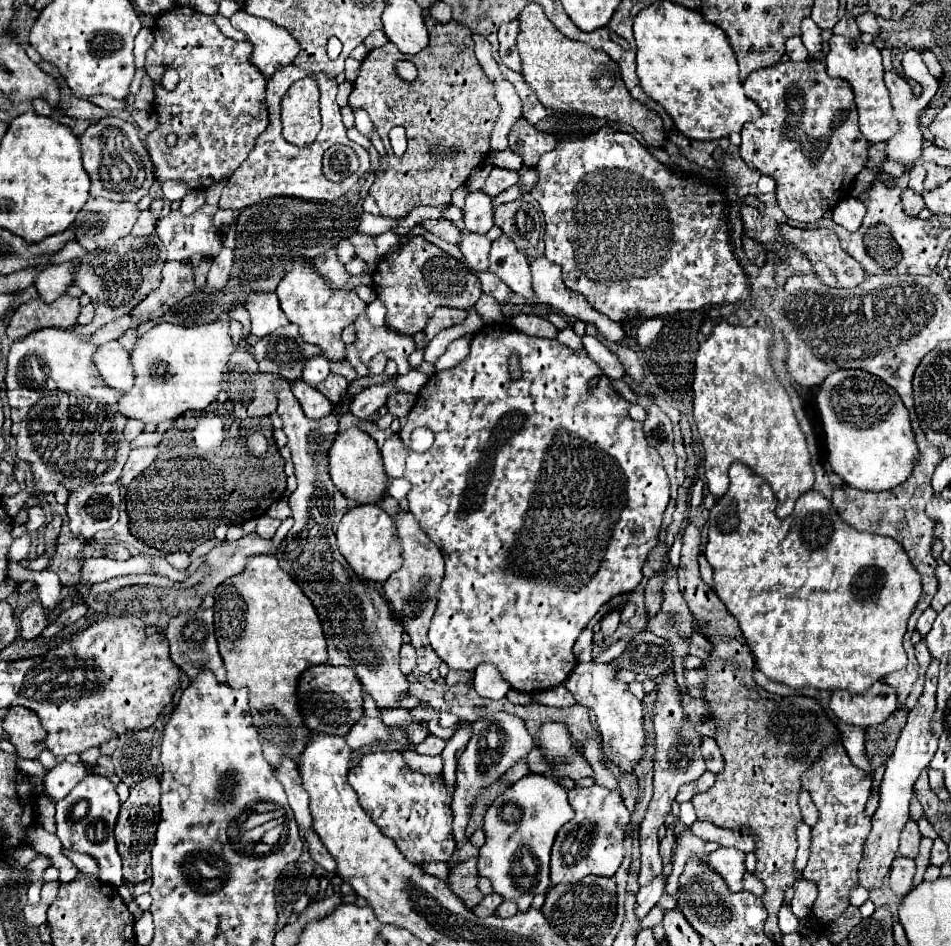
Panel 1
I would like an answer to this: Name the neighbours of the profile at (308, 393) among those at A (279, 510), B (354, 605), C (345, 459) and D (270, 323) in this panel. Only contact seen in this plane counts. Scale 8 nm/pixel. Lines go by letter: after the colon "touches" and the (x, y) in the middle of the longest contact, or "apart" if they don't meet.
A: apart
B: touches (301, 406)
C: apart
D: apart

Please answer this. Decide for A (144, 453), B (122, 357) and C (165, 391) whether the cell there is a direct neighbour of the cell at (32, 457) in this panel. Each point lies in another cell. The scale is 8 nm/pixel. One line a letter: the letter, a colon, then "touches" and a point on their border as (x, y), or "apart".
A: touches (125, 464)
B: touches (100, 374)
C: touches (119, 407)

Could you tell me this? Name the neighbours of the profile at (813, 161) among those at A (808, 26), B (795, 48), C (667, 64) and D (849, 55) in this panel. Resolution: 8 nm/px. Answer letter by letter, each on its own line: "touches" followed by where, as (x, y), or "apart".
A: touches (816, 59)
B: touches (799, 61)
C: touches (755, 102)
D: touches (854, 100)

